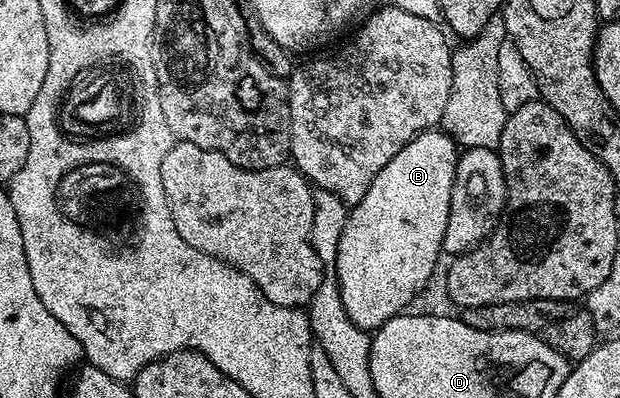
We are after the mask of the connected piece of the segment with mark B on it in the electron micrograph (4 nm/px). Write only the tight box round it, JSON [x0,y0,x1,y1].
[337,129,458,333]

